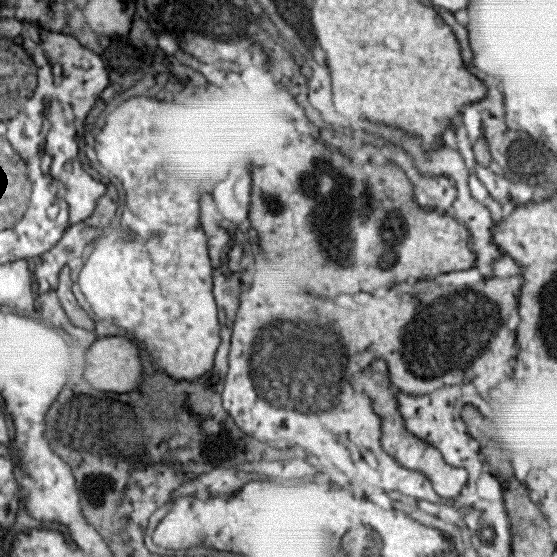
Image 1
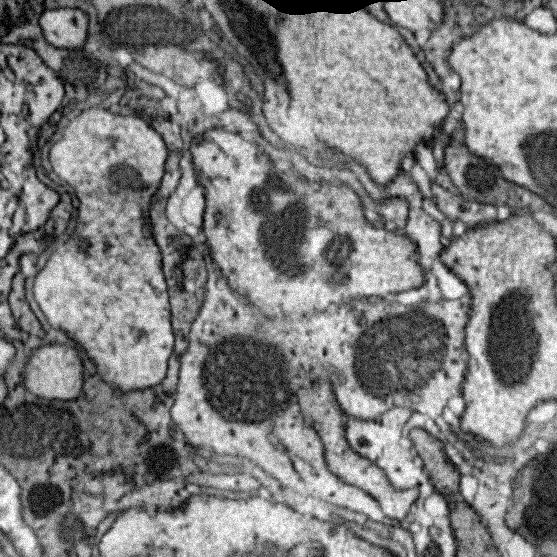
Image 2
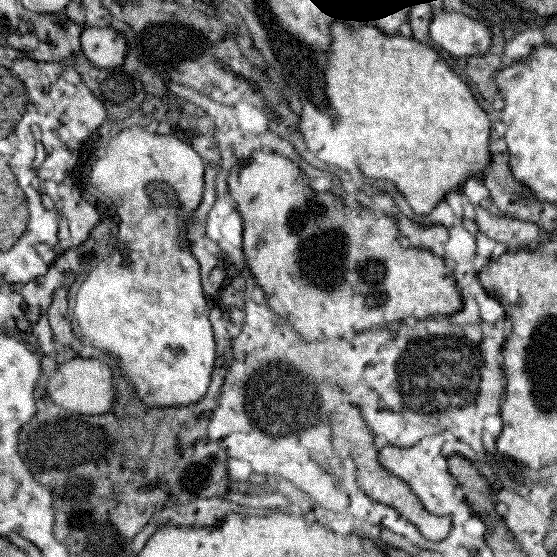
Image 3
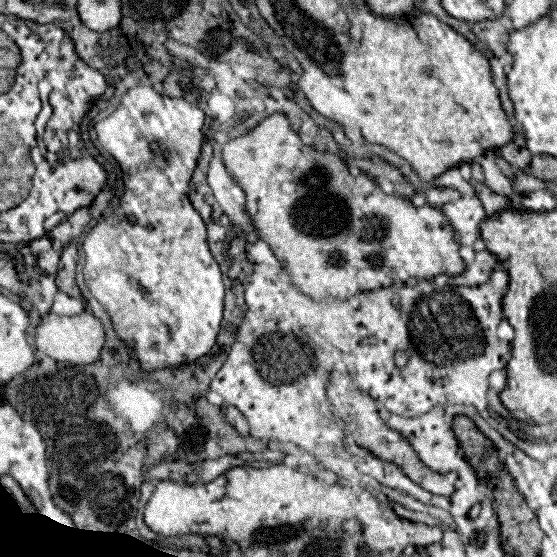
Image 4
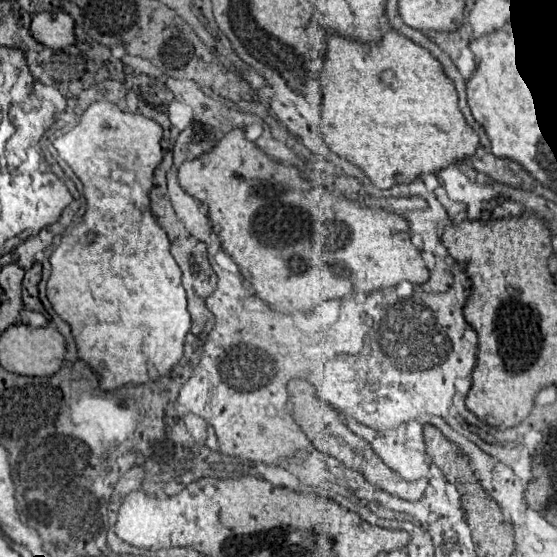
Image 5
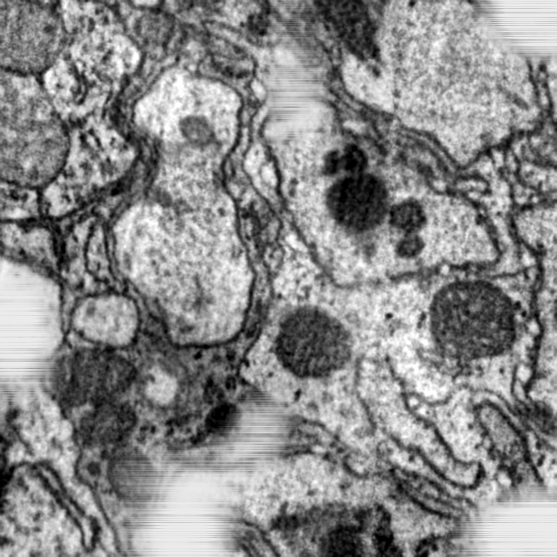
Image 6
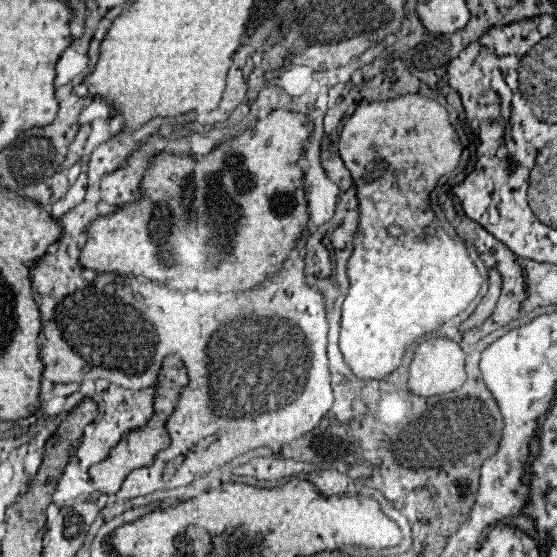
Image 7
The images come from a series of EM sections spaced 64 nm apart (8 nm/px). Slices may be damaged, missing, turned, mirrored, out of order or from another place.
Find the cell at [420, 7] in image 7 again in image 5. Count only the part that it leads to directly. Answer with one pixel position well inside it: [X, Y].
[55, 30]

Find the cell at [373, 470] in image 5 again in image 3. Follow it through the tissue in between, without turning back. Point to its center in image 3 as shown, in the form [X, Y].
[352, 436]

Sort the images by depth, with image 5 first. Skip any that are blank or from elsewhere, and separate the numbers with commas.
5, 4, 6, 3, 2, 1, 7

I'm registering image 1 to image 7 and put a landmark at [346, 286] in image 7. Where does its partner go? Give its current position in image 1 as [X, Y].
[210, 286]

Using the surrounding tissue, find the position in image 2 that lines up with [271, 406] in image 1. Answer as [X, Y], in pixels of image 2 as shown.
[221, 419]

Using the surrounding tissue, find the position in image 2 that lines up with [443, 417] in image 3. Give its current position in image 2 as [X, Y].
[404, 398]

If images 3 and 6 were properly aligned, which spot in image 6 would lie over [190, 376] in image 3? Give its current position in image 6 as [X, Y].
[225, 315]

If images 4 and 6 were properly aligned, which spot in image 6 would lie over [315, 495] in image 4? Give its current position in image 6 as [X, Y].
[336, 482]

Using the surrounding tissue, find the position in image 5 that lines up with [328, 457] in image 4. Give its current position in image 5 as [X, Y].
[298, 465]

